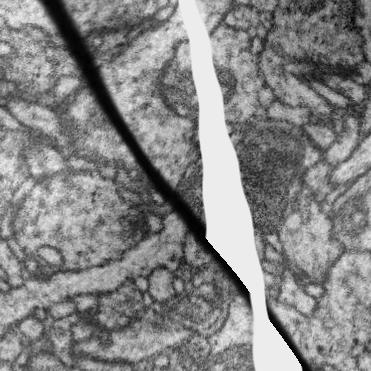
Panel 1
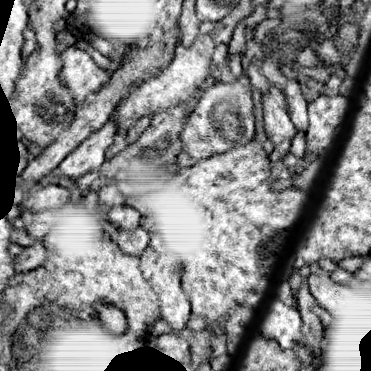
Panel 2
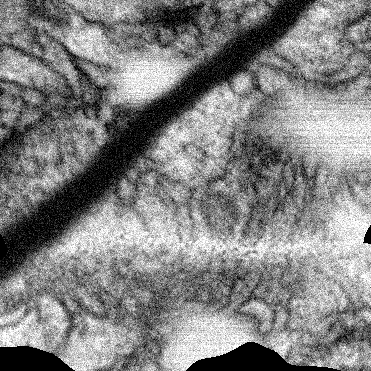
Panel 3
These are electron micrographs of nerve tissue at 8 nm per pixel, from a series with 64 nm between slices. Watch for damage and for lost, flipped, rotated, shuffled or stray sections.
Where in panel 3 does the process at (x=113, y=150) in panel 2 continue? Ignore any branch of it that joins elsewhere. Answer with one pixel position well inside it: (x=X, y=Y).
(x=300, y=187)

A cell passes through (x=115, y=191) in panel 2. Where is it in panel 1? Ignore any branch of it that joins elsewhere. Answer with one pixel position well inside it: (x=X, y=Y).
(x=322, y=134)

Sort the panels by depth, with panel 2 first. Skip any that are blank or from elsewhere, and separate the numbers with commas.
2, 3, 1

